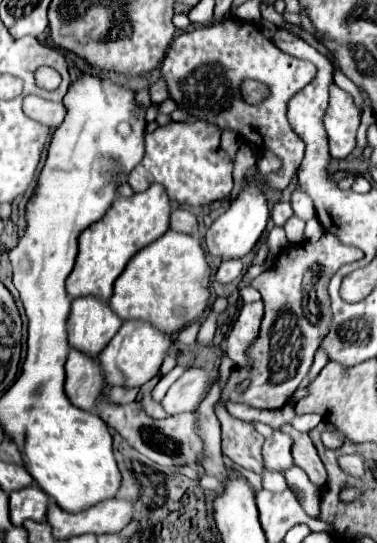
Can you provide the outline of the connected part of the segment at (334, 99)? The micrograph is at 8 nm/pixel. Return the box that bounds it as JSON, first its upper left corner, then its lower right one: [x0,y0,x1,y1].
[324,85,361,159]

